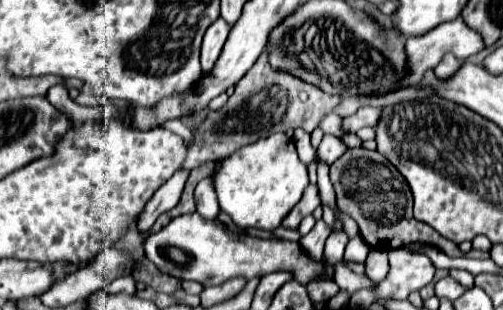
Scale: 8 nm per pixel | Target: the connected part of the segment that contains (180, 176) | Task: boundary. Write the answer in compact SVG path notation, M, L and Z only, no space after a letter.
M187 169L175 171L175 175L169 181L165 181L165 185L153 195L153 199L147 203L147 207L145 207L145 211L143 211L141 219L139 219L139 225L137 225L137 229L141 233L145 233L155 223L155 219L161 213L173 209L179 203L187 177L189 177L189 171Z

